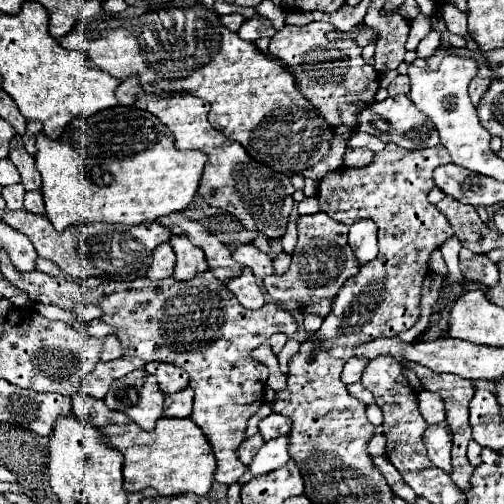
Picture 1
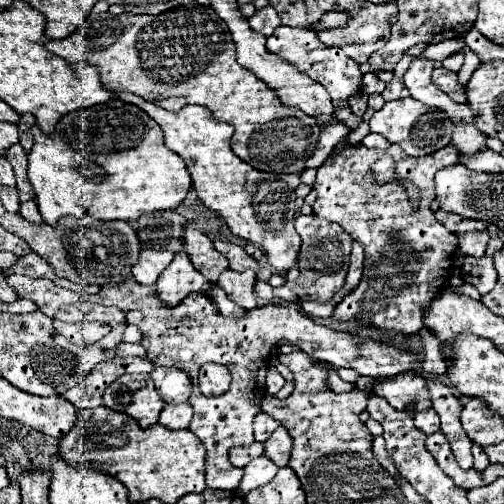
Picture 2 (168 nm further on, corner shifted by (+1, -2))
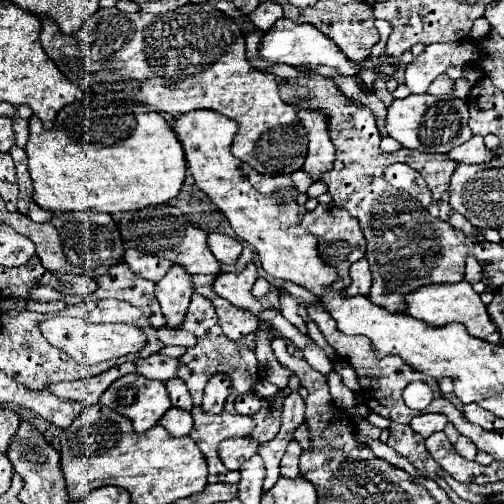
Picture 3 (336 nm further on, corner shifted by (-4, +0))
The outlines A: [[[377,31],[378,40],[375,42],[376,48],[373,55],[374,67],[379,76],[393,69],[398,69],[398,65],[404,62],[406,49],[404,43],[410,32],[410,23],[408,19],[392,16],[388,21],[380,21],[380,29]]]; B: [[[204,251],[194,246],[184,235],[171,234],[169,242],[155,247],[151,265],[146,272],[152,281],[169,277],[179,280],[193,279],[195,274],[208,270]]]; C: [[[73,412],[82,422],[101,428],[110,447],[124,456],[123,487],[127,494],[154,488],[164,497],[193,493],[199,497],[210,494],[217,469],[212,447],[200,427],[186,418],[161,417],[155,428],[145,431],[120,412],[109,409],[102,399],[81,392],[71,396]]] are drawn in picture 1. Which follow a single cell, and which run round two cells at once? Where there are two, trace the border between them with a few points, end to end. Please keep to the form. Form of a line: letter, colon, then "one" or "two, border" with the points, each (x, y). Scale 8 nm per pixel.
A: one
B: two, border (169, 241), (169, 245), (175, 254), (173, 276)
C: one

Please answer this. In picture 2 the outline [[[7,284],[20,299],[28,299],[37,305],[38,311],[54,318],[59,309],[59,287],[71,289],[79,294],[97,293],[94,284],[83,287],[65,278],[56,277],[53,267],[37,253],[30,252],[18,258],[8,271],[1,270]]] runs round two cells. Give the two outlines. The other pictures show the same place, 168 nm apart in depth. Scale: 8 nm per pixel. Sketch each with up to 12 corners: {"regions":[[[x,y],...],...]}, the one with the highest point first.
{"regions":[[[34,252],[18,258],[7,273],[49,279],[79,294],[97,293],[94,284],[83,287],[56,277],[53,267]],[[6,275],[20,299],[37,305],[54,318],[59,309],[59,287],[49,279]]]}

